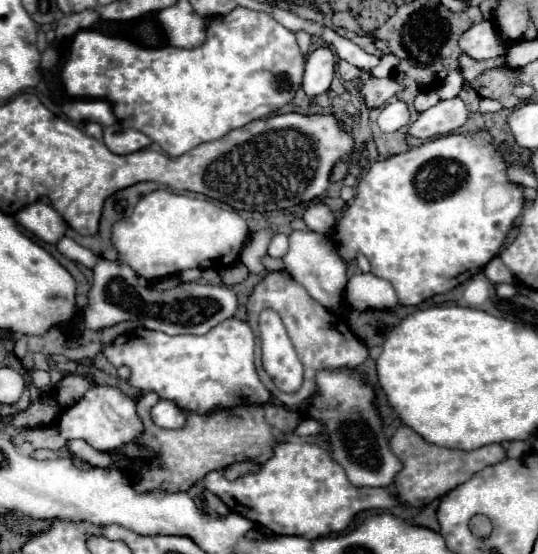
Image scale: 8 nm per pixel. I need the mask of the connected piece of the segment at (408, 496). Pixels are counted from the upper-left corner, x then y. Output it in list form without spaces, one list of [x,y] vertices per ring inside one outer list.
[[[402,426],[390,440],[392,452],[404,462],[402,472],[396,476],[396,488],[400,494],[400,500],[410,504],[410,506],[426,506],[430,500],[436,500],[438,496],[444,496],[448,490],[460,486],[468,478],[472,478],[476,472],[490,464],[498,464],[506,460],[506,446],[504,444],[492,444],[492,446],[482,446],[480,450],[452,450],[452,448],[442,448],[436,444],[426,442],[420,434],[416,434],[412,428]]]

